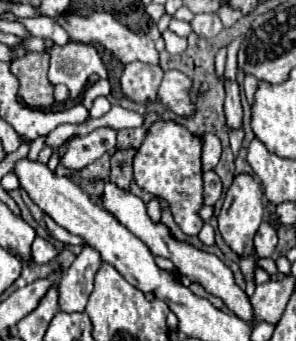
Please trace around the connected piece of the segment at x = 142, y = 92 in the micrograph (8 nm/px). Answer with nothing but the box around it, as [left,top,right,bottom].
[122,63,162,103]

